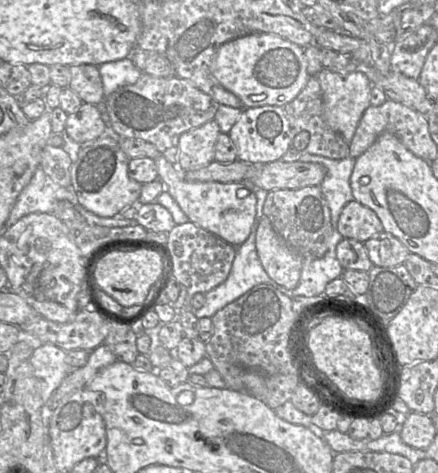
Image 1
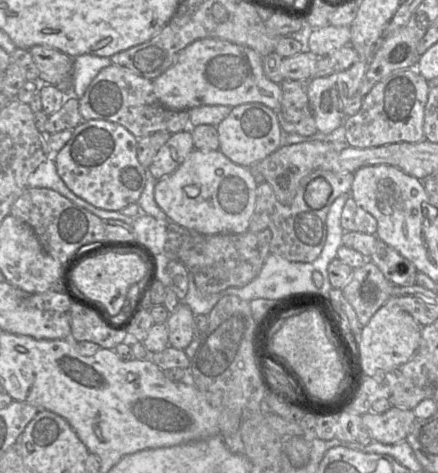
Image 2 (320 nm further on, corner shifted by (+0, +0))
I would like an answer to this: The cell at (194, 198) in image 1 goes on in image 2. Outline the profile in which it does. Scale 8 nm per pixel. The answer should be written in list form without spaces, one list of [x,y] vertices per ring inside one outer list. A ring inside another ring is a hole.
[[[194,149],[171,174],[157,180],[154,199],[170,221],[205,235],[248,231],[257,183],[251,169],[237,165],[220,150]]]

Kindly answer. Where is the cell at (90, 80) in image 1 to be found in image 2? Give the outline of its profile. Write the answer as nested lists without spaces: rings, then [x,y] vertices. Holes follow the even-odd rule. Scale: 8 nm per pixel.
[[[35,45],[28,49],[39,69],[39,78],[46,84],[57,86],[73,72],[73,58],[56,48]]]

